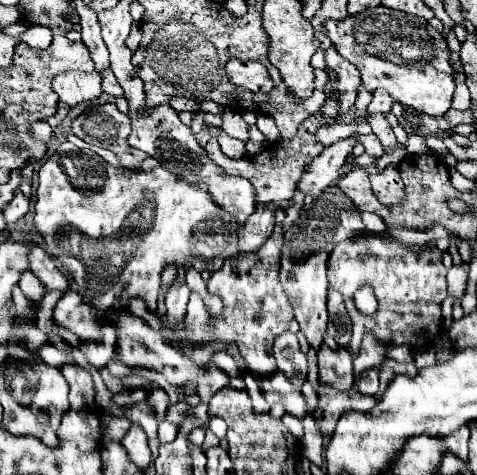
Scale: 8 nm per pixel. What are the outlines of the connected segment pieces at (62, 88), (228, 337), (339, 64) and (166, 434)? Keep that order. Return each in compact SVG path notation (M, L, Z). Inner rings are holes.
M66 71L52 79L52 91L60 97L66 105L76 105L82 101L90 101L102 93L100 89L100 75L96 71L82 73L82 71Z
M237 245L236 254L220 269L212 271L208 279L208 291L218 295L223 302L223 312L218 316L210 316L210 321L214 325L212 329L216 331L216 337L220 341L234 343L240 347L240 353L246 359L248 369L256 377L272 375L276 371L276 359L272 353L274 339L280 333L288 331L288 325L294 319L288 295L279 282L280 263L275 263L281 261L281 250L278 259L266 261L266 249L260 247L257 252L242 253L238 251ZM242 319L246 321L244 337L242 337ZM242 341L244 341L244 351L242 351Z
M334 47L326 49L324 57L326 57L326 65L338 73L340 113L346 113L354 105L354 99L356 99L356 93L360 87L360 71L356 69L356 65L346 63L346 59L342 59L342 55L338 55L338 51L334 51Z
M162 421L158 425L158 439L160 439L160 443L172 441L172 439L176 439L176 435L178 435L178 429L176 427L170 427L166 421Z

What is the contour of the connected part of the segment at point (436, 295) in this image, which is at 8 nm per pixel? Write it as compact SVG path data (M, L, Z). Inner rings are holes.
M362 233L354 240L346 239L336 245L326 263L329 286L342 293L352 319L352 339L346 345L346 351L356 357L360 351L360 341L368 333L380 343L410 345L416 351L428 349L444 329L440 307L448 293L442 251L438 247L428 247L422 255L414 255L393 237L385 240L391 243L391 247L379 247L378 240L383 241L383 238L369 233ZM362 285L370 285L378 297L378 311L374 315L364 315L354 307L354 293Z

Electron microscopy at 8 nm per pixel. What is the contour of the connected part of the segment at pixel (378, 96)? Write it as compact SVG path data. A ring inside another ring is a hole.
M374 91L374 97L368 105L368 113L388 113L392 103L394 103L394 99L390 99L390 95L386 95L386 91Z

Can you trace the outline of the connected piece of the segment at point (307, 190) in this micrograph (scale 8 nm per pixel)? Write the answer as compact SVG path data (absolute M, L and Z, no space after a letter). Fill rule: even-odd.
M348 137L344 141L338 141L326 147L312 161L306 175L302 175L298 183L298 191L302 191L304 195L318 197L326 187L330 187L340 177L340 169L346 163L346 157L352 153L352 147L356 143L358 143L356 137Z

